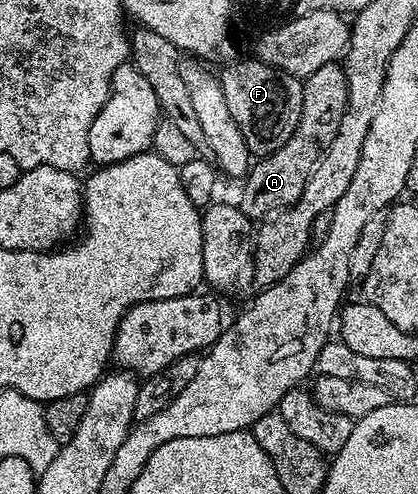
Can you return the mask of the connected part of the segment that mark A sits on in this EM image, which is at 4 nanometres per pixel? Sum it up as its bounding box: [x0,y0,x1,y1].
[240,64,348,219]

